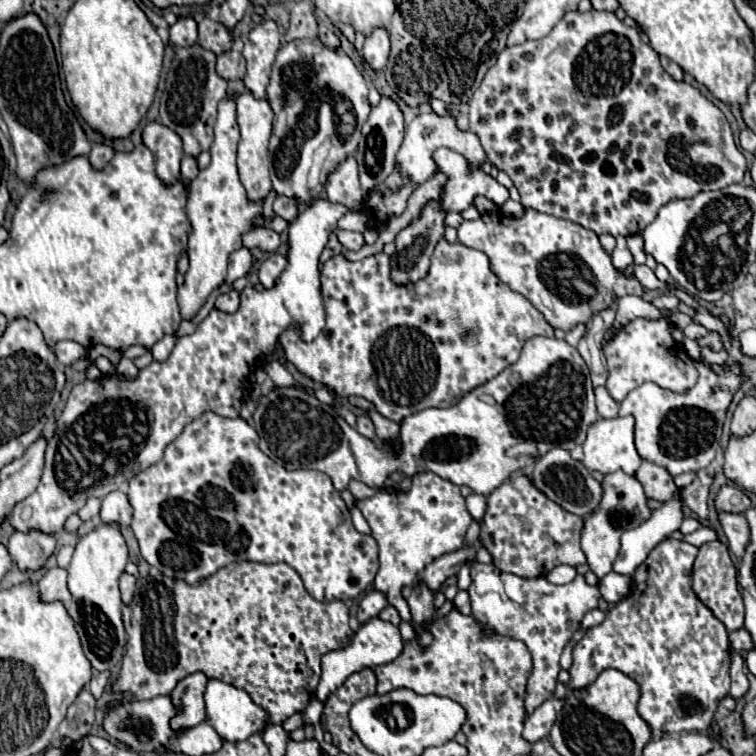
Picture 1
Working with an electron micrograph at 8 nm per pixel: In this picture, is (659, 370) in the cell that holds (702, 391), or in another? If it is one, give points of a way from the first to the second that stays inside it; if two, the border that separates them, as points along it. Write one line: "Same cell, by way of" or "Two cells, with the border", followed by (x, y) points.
Two cells, with the border (628, 395), (629, 392), (638, 388), (641, 384), (650, 381), (658, 384), (661, 388), (685, 393), (697, 383), (698, 370), (696, 369), (696, 363)

